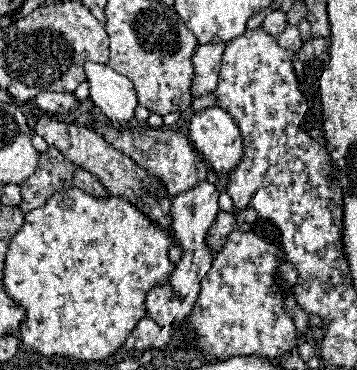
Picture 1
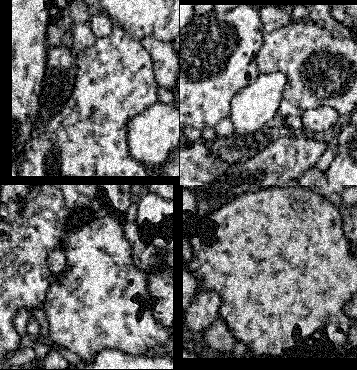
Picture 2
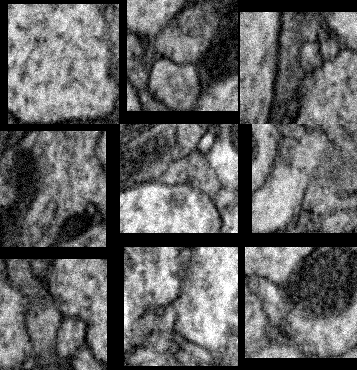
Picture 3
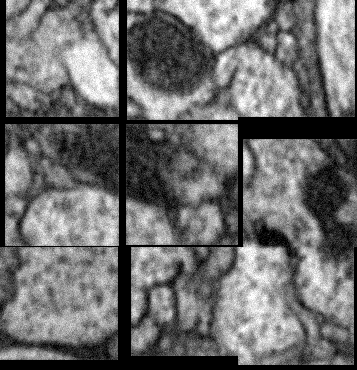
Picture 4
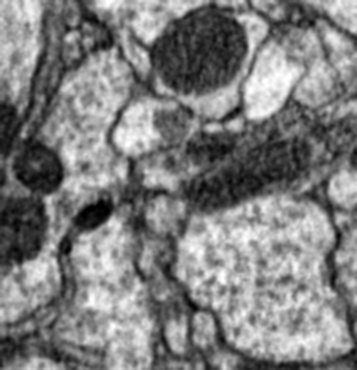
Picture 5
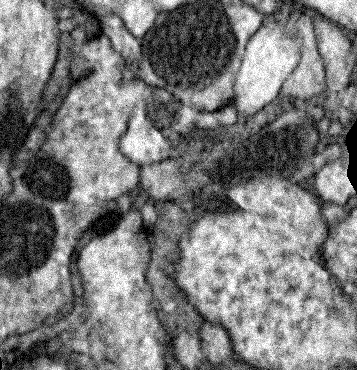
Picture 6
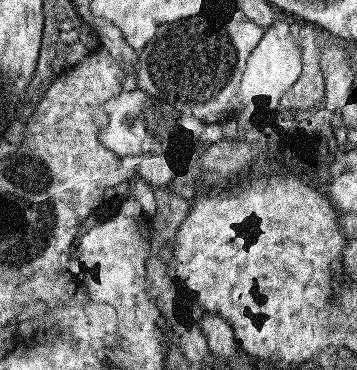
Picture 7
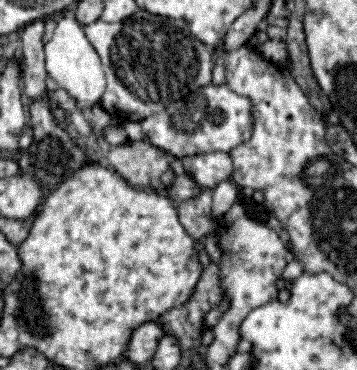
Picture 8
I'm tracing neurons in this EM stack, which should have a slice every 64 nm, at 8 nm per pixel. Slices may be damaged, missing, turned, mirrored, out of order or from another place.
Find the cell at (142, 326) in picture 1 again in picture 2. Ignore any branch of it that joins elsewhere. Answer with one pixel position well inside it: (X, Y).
(219, 337)

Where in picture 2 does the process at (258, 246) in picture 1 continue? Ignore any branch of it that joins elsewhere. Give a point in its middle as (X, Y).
(103, 302)

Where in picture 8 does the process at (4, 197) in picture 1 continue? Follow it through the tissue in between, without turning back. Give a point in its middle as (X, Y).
(15, 231)

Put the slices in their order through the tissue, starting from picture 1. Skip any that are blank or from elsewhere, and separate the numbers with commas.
1, 2, 3, 4, 5, 6, 7, 8

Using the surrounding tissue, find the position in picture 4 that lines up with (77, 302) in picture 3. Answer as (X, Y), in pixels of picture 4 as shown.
(156, 267)

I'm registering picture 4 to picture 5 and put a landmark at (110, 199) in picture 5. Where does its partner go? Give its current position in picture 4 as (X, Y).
(254, 223)

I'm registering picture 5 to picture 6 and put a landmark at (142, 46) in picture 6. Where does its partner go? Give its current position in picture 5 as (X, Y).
(151, 55)

